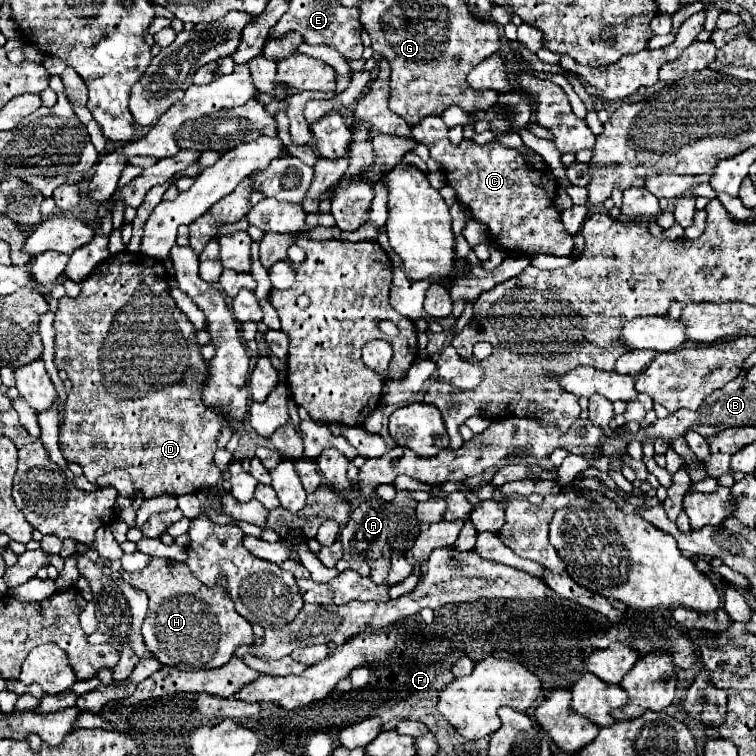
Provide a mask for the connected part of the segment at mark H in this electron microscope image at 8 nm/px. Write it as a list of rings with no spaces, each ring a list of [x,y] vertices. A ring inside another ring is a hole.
[[[153,558],[147,568],[125,572],[123,580],[149,596],[149,612],[141,632],[147,648],[165,666],[187,670],[219,668],[231,660],[237,646],[253,644],[255,640],[251,624],[235,612],[225,584],[207,588],[191,574],[185,562]]]

